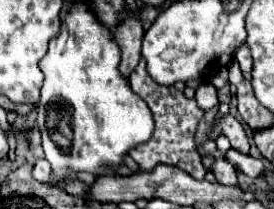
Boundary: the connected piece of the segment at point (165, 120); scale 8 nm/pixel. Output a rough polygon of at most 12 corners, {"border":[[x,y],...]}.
{"border":[[143,58],[129,86],[147,102],[153,136],[129,150],[139,170],[171,164],[203,180],[195,150],[203,110],[175,86],[147,74]]}

